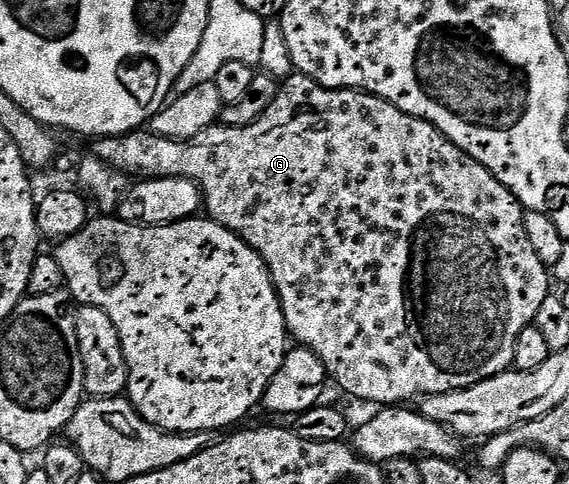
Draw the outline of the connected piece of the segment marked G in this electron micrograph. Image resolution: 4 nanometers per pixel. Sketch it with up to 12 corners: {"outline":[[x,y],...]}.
{"outline":[[294,74],[251,126],[94,139],[195,182],[357,400],[513,368],[511,190]]}

